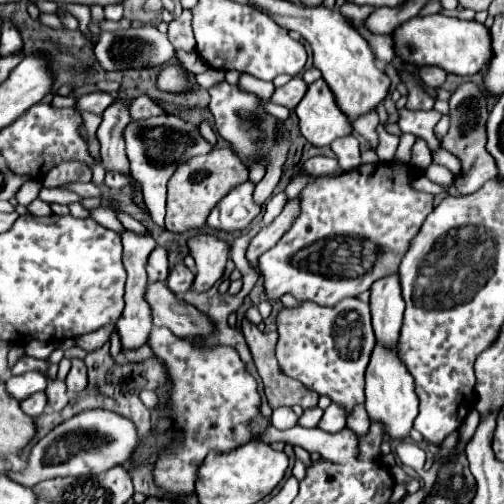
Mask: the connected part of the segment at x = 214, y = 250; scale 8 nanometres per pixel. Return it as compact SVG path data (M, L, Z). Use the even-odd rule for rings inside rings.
M195 234L187 240L187 246L197 262L193 290L205 292L223 276L231 244L213 234Z

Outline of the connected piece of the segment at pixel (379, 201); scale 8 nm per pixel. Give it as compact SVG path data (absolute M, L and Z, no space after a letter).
M397 162L361 164L335 178L311 176L313 182L299 192L299 218L295 218L291 230L283 234L277 246L259 258L267 296L277 300L289 292L299 300L311 300L319 306L335 306L343 298L359 296L369 290L379 278L395 274L403 254L407 254L411 238L415 238L427 214L433 210L433 196L411 186L415 178L417 170L411 164Z

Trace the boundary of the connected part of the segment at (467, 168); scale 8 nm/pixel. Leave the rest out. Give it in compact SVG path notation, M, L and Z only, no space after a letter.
M465 82L461 84L451 100L449 100L449 108L451 108L451 128L445 134L445 138L441 140L443 148L449 150L451 154L455 154L461 164L463 164L463 174L459 174L455 178L455 186L459 194L471 194L475 190L479 190L479 186L483 186L489 178L499 174L499 168L495 166L495 160L491 158L491 154L485 150L485 142L487 142L487 134L485 134L485 122L487 122L487 94L473 82Z

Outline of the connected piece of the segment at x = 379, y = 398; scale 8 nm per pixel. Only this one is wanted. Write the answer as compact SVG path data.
M375 346L371 354L371 362L365 374L365 410L369 420L379 422L383 432L391 440L405 440L413 428L413 420L417 418L417 394L411 380L411 374L405 370L403 362L397 358L397 350L387 350L383 346Z

